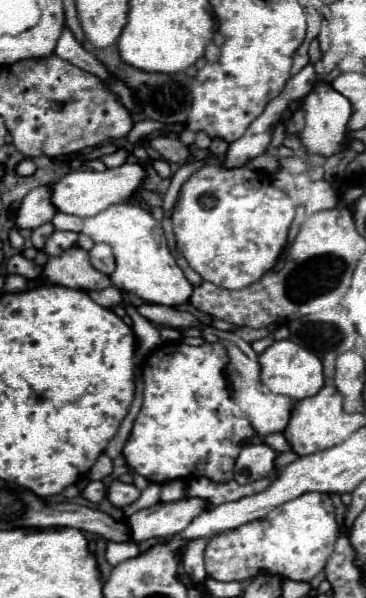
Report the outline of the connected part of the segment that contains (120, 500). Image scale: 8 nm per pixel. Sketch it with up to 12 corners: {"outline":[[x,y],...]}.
{"outline":[[113,480],[107,498],[115,508],[133,504],[141,492]]}

